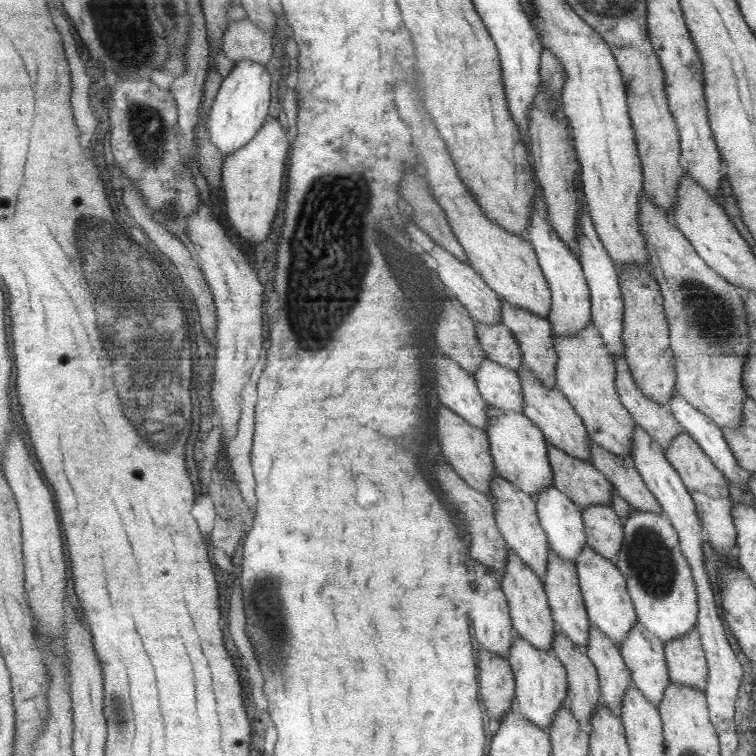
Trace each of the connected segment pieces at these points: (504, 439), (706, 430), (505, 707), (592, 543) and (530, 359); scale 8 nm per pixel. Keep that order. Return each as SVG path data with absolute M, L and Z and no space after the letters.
M490 405L488 417L486 432L497 474L534 498L546 486L553 486L554 472L548 461L548 445L542 430L517 411L502 411Z
M677 391L668 402L668 410L678 420L687 434L702 448L706 456L721 470L728 482L736 486L747 486L748 478L740 476L740 466L730 445L725 440L722 429L701 411L693 408Z
M486 648L479 650L480 673L479 696L492 718L502 720L506 712L514 707L515 678L509 660L492 654Z
M594 504L582 509L588 546L604 558L614 560L624 538L624 525L615 510L606 504Z
M502 300L502 324L506 325L512 331L514 338L518 341L522 351L524 366L530 368L530 372L538 380L542 380L542 384L546 388L555 388L558 355L554 348L553 328L549 319Z

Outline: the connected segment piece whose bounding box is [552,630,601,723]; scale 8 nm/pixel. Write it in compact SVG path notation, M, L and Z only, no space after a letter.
M558 630L554 634L552 652L567 672L568 694L564 706L580 723L590 721L594 706L601 698L596 667L589 656L586 656L586 650L582 646L576 646L570 637Z

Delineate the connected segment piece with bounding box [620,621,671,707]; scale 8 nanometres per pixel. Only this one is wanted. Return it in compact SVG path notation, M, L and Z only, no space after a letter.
M634 622L634 628L620 644L620 652L631 672L631 682L648 702L660 706L662 694L671 682L664 643L642 624Z

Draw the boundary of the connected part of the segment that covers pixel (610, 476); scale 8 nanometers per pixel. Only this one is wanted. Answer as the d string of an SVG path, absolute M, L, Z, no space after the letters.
M593 441L590 442L591 463L611 482L615 492L634 509L663 514L658 499L648 490L632 458L620 458Z

